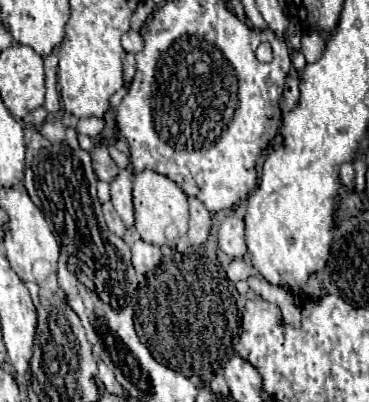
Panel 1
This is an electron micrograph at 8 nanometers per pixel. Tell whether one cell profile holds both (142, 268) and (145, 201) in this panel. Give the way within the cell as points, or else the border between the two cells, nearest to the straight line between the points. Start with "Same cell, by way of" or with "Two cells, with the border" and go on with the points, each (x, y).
Two cells, with the border (136, 236), (139, 236), (142, 240), (145, 240), (146, 242), (157, 244), (158, 246), (160, 246), (163, 253), (163, 258)

